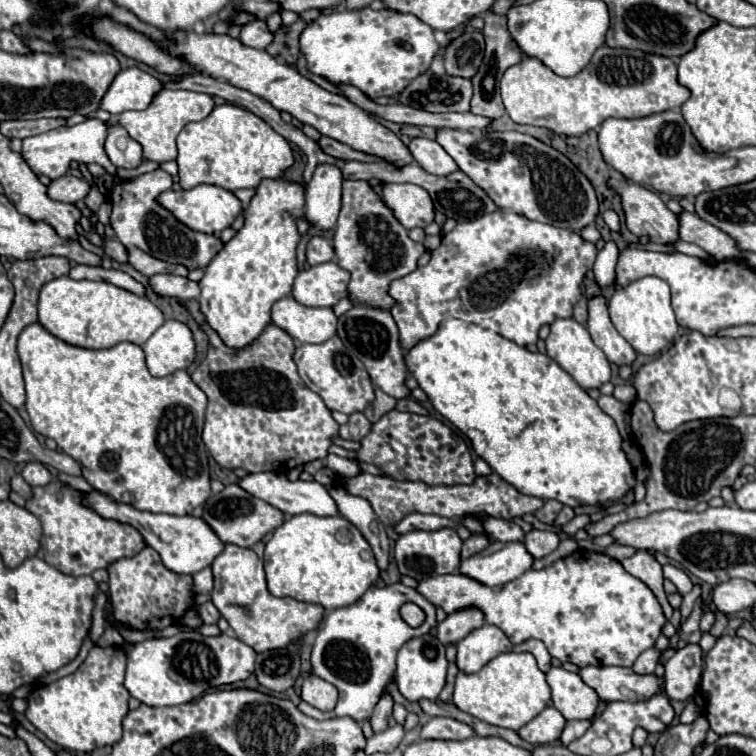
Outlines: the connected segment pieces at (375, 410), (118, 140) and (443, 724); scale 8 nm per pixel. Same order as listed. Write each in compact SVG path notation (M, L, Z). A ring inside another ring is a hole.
M375 388L375 400L373 400L371 406L367 406L367 408L363 410L363 414L367 416L369 422L377 422L383 414L387 414L389 410L395 408L395 402L397 402L397 400L395 400L393 396L389 396L389 394L385 394L383 390Z
M119 124L109 128L109 136L105 142L105 150L109 160L119 168L137 168L143 162L141 144L135 142L127 130Z
M431 718L421 728L421 738L437 738L437 740L465 740L471 738L475 730L469 724L463 724L455 718Z

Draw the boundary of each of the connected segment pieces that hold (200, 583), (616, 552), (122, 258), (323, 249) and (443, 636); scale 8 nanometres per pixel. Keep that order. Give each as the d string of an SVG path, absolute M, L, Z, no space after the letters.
M203 568L193 576L193 592L195 594L209 594L213 590L213 574L211 568Z
M613 544L613 546L609 546L607 550L605 550L609 556L613 556L613 558L617 558L617 560L625 560L625 558L629 558L629 556L633 556L635 554L635 550L631 548L631 546L617 546L617 544Z
M103 236L103 240L105 240L105 256L109 256L111 260L115 260L115 262L121 262L121 264L129 264L127 262L127 250L125 250L125 246L119 242L119 240L111 240L111 238L107 238L107 236Z
M311 236L307 244L307 264L317 266L335 258L335 250L331 248L329 240L323 236Z
M467 608L449 614L439 626L437 626L437 638L443 646L447 644L457 644L463 640L471 630L483 626L483 614L477 608Z

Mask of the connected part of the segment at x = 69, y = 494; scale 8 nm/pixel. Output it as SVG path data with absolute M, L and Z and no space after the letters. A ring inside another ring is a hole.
M51 480L51 484L33 488L33 496L25 502L25 508L43 524L41 548L47 564L63 574L83 576L93 574L97 568L107 568L121 558L131 558L147 546L137 528L119 520L101 518L91 506L83 506L83 496L83 492L69 484Z

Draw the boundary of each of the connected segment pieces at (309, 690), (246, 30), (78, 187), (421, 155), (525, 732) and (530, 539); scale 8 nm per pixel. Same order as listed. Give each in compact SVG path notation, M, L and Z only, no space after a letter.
M315 674L305 678L301 690L303 690L301 700L309 702L311 706L315 706L319 710L331 710L337 704L337 688L331 682L327 682Z
M253 20L243 26L239 40L251 48L267 48L273 42L273 32L269 32L265 20Z
M61 176L53 180L49 186L49 196L59 202L75 204L83 200L87 194L89 194L89 184L83 178L75 178L75 176Z
M413 138L409 144L409 150L415 158L415 162L425 168L429 174L435 176L447 176L457 170L455 160L443 150L443 146L437 140L429 138Z
M547 706L539 716L535 716L529 724L519 730L519 736L531 744L553 744L559 740L565 722L567 720L557 708Z
M531 530L525 534L525 546L533 558L543 558L559 546L561 538L551 530Z

